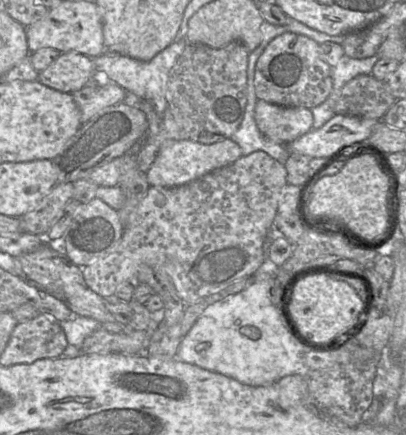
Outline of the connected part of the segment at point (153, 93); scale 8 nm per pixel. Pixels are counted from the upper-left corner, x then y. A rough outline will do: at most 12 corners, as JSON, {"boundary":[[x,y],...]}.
{"boundary":[[187,44],[147,62],[116,53],[92,59],[100,80],[150,102],[161,116],[170,70]]}

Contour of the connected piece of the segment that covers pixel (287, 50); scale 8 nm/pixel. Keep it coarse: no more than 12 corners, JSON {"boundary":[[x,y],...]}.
{"boundary":[[286,32],[255,66],[258,99],[312,109],[333,89],[320,44]]}

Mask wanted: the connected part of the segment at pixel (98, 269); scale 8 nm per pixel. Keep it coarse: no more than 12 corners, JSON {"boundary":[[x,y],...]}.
{"boundary":[[263,151],[150,186],[82,267],[111,299],[142,264],[186,305],[253,276],[285,166]]}

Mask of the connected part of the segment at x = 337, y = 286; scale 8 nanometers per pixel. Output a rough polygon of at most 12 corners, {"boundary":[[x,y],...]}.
{"boundary":[[344,279],[300,280],[290,303],[317,343],[351,330],[364,300]]}

